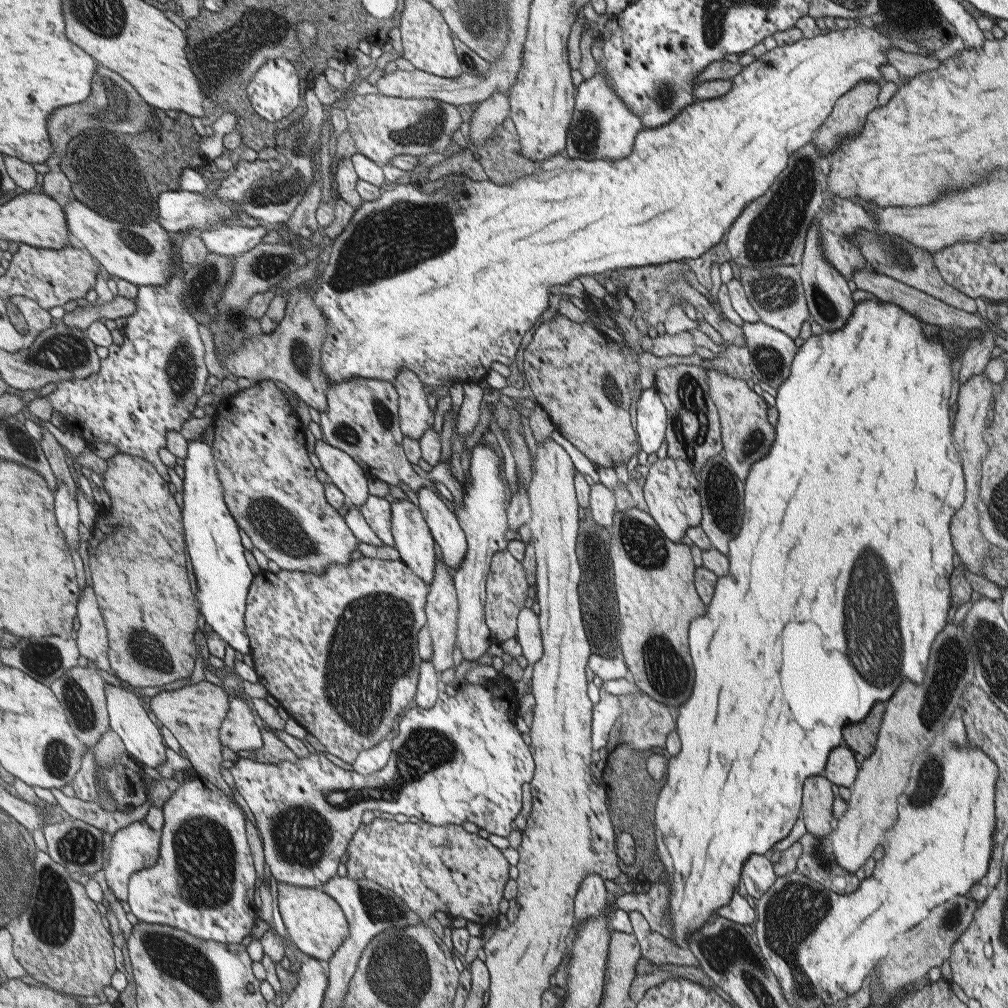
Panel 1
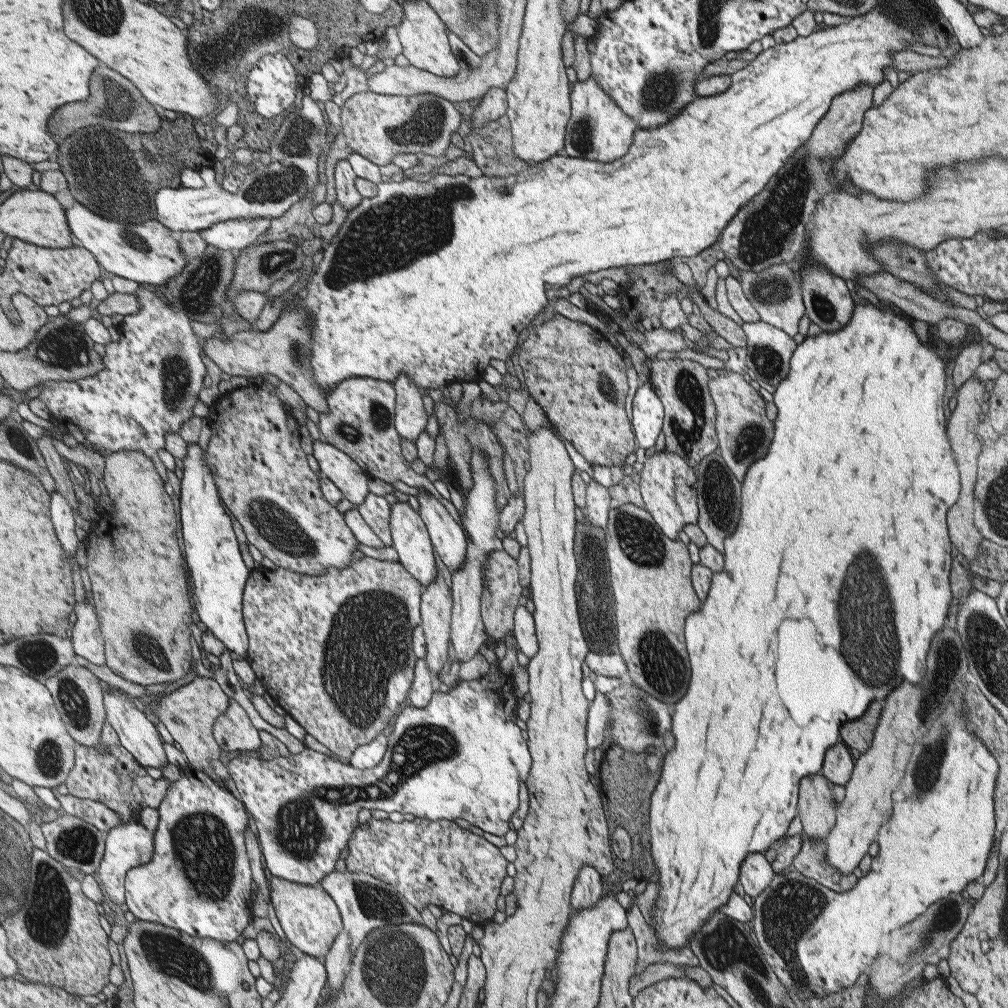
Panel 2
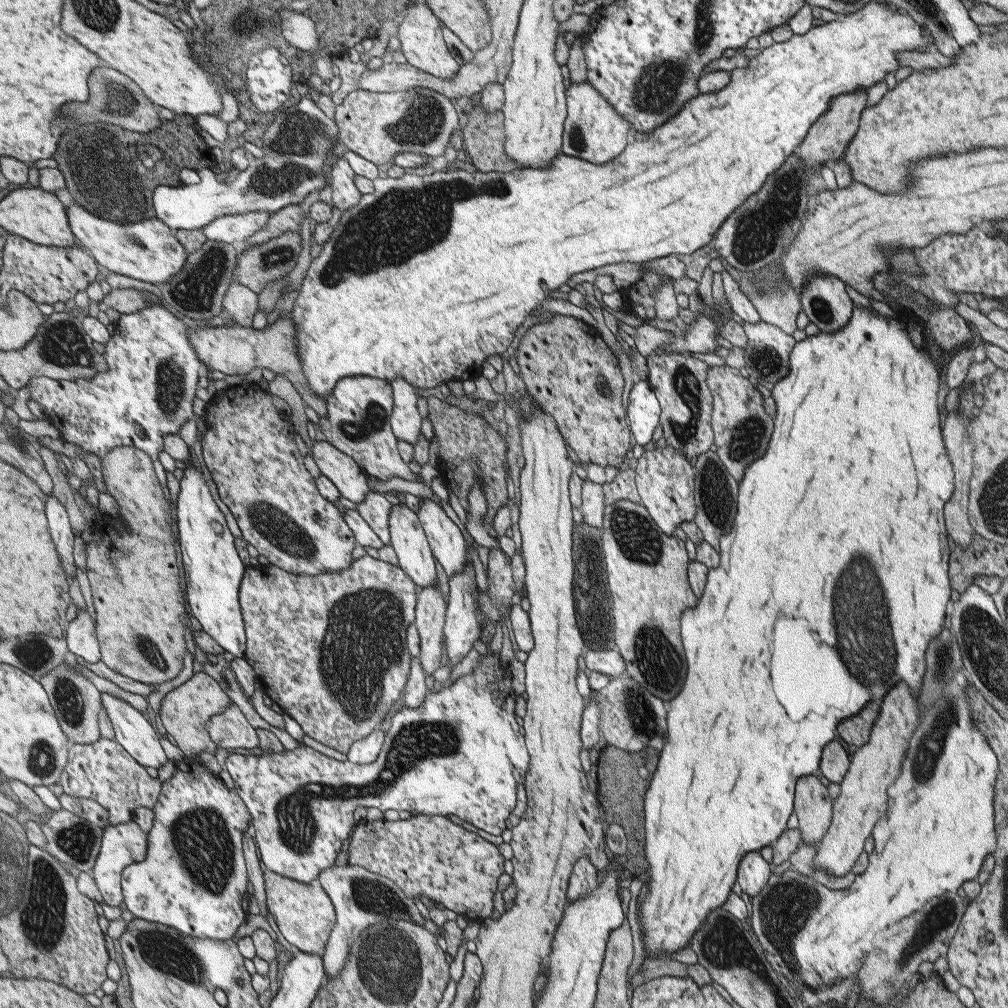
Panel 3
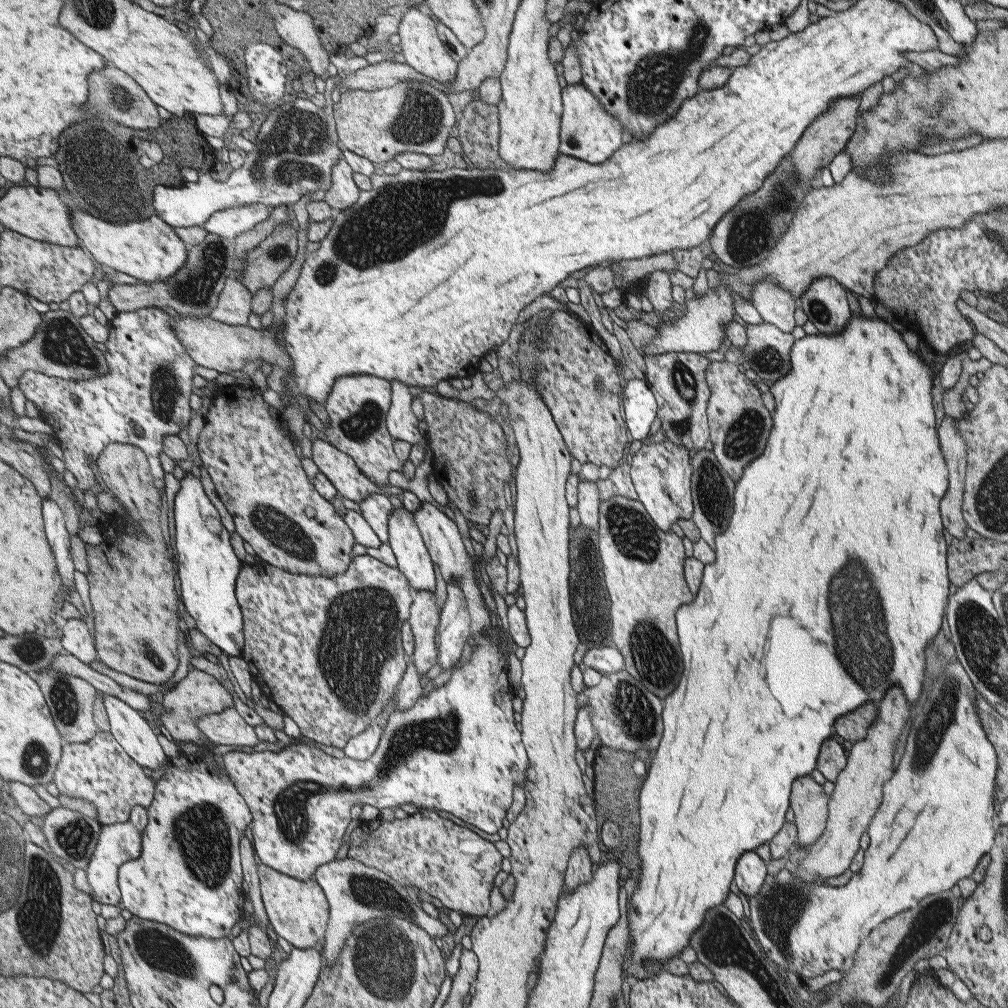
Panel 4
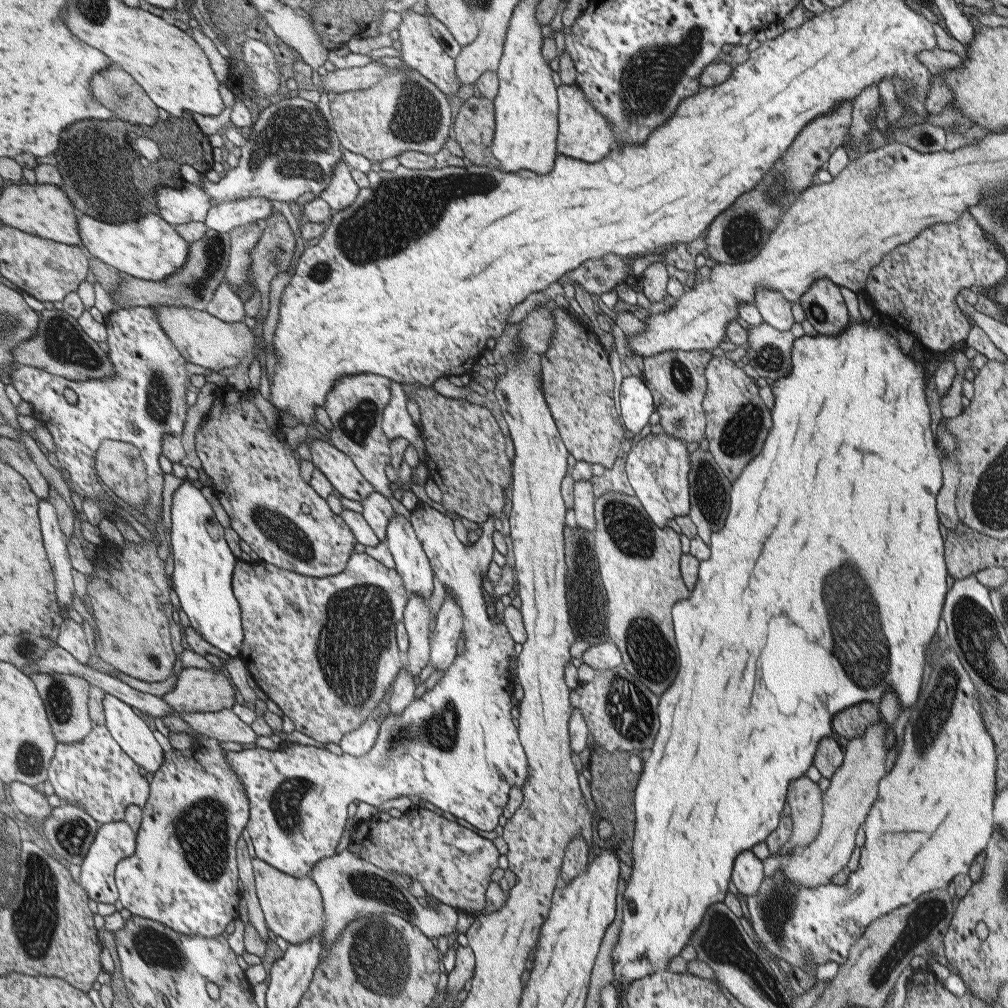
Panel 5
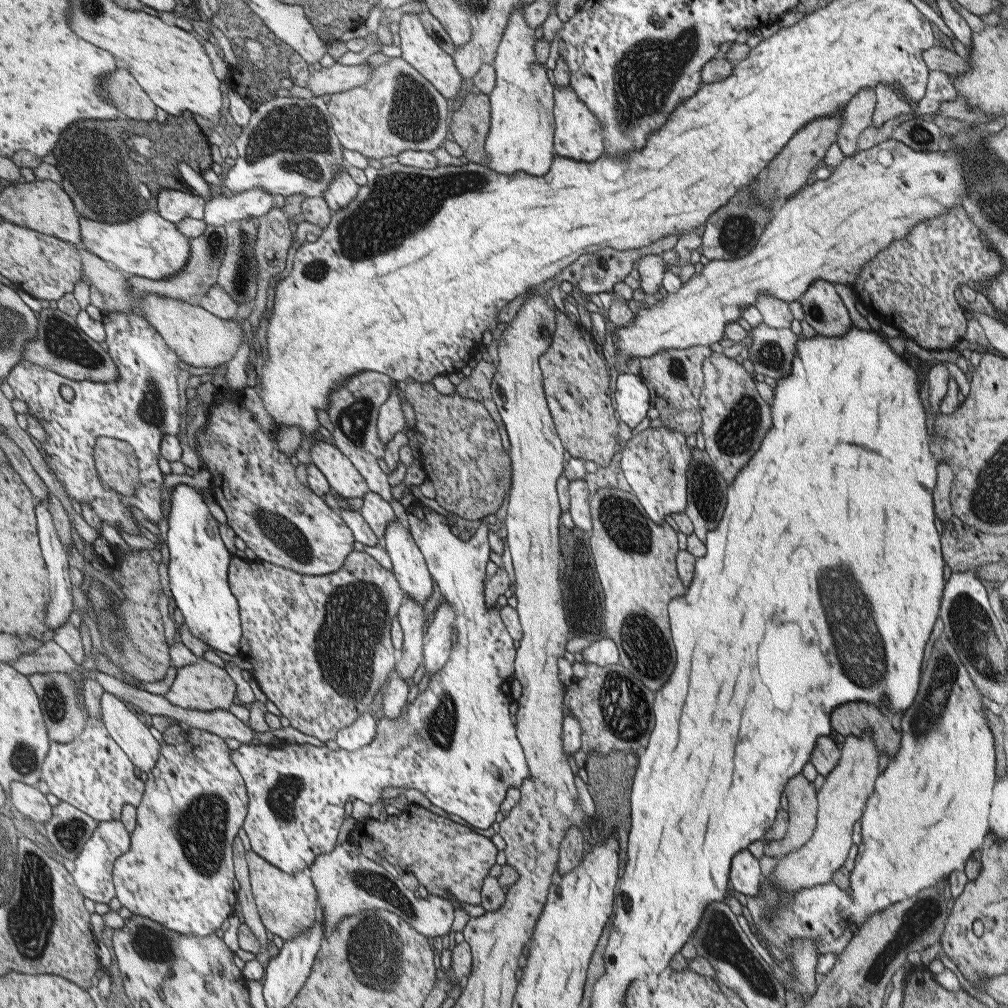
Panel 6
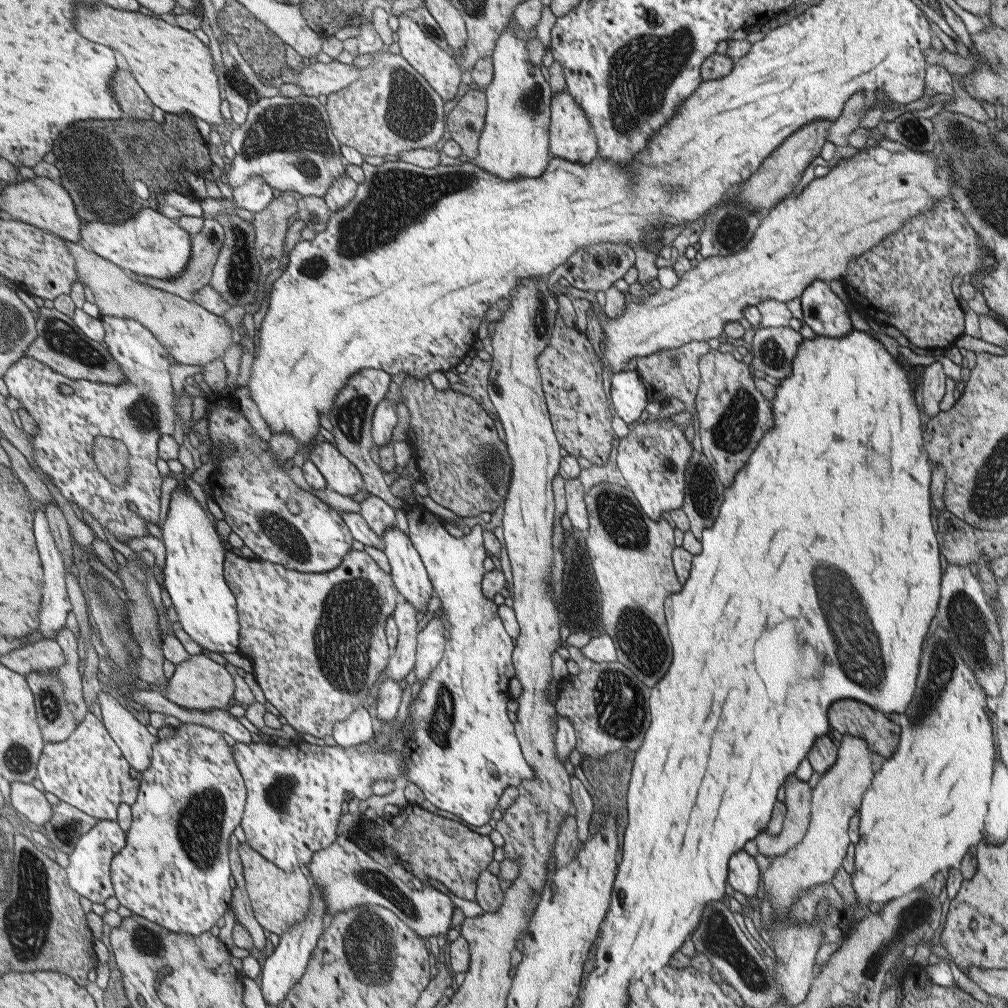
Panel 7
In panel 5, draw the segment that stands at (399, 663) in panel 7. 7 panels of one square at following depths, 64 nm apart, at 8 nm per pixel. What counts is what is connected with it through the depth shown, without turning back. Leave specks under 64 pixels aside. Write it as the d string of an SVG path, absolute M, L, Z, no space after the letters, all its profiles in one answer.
M411 593L403 619L409 641L408 651L403 654L403 669L408 670L414 677L430 664L429 635L432 620L436 620L436 616L430 612L427 599Z

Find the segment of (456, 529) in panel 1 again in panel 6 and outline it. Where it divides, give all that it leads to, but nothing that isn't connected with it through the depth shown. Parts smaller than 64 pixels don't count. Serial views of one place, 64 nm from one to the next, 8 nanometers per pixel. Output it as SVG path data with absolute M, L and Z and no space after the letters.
M415 502L410 507L406 508L408 513L408 521L410 523L409 532L412 539L425 559L428 571L431 578L434 578L436 586L440 588L440 592L443 596L443 601L448 602L450 606L454 606L454 612L456 612L455 627L455 639L453 640L452 651L450 651L450 659L444 663L442 669L435 672L428 681L428 687L424 692L417 695L413 703L408 703L404 706L401 715L398 718L386 718L383 717L377 721L376 736L372 739L370 744L362 746L362 748L354 751L340 748L339 750L332 750L332 748L314 746L312 744L298 744L289 743L285 748L272 748L269 745L255 745L248 746L244 744L242 748L234 750L234 760L238 760L238 768L242 768L242 774L246 776L248 784L250 784L250 820L246 820L246 831L252 838L252 844L254 844L254 850L260 854L260 856L266 858L266 860L272 862L272 864L280 867L282 870L289 872L290 874L308 874L310 868L316 859L324 853L332 853L338 846L338 836L340 836L340 830L344 826L344 820L346 820L346 804L353 800L363 800L366 804L374 804L382 799L382 790L385 787L403 787L404 789L414 788L420 790L426 798L438 808L442 808L445 812L448 812L450 816L458 816L458 820L462 820L462 824L474 826L474 828L494 828L494 824L498 824L498 820L502 820L502 812L500 812L500 803L504 801L506 793L510 788L520 788L524 779L531 778L530 769L528 766L528 760L526 760L526 754L523 752L522 745L516 736L516 700L510 693L510 685L514 684L516 665L514 661L518 658L518 640L514 640L508 632L508 628L504 628L502 620L500 620L500 612L498 608L492 608L488 610L485 601L485 580L487 579L486 566L488 562L494 560L494 550L490 548L489 535L490 528L487 527L487 522L483 521L481 524L474 524L474 528L470 529L470 536L462 536L462 540L451 532L452 521L436 512L433 512L428 506Z

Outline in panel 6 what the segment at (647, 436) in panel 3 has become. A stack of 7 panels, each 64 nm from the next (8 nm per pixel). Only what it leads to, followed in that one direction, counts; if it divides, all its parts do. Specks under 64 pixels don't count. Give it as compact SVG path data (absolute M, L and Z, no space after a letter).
M619 374L616 380L614 400L619 420L632 428L632 435L642 432L654 424L646 416L652 406L652 398L649 388L645 385L640 374Z

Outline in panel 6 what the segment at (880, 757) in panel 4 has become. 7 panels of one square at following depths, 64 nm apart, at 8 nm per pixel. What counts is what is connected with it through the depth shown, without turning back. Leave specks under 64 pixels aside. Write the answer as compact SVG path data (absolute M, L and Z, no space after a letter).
M871 729L859 737L848 735L840 747L838 765L828 774L824 785L818 790L817 830L814 831L813 838L796 851L779 858L774 871L767 877L774 886L782 888L790 896L798 890L826 884L832 880L832 874L848 859L850 847L853 845L854 823L861 822L866 803L880 778L878 767L881 753L876 748Z

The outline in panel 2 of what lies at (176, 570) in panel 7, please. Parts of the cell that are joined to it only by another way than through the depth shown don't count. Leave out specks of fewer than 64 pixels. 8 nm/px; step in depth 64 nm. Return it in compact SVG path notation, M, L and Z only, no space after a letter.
M190 443L189 455L184 459L184 478L182 482L182 525L185 552L188 552L188 564L192 572L192 582L194 582L194 600L196 600L196 610L200 619L207 625L219 640L222 640L230 651L234 651L242 657L248 657L251 647L249 630L245 621L245 598L246 587L249 586L252 579L253 570L248 568L244 562L242 550L240 550L240 540L234 530L234 522L230 514L226 512L221 489L215 476L215 470L212 470L210 460L208 459L208 450L202 450L198 443Z

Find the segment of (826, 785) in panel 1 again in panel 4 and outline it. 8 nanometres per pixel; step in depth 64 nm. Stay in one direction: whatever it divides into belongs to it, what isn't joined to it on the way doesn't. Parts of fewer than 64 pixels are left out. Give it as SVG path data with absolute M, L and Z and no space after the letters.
M804 776L794 782L792 810L794 810L794 822L798 832L798 837L796 837L797 846L814 844L824 834L829 818L828 799L830 799L830 796L826 794L822 785L810 776Z

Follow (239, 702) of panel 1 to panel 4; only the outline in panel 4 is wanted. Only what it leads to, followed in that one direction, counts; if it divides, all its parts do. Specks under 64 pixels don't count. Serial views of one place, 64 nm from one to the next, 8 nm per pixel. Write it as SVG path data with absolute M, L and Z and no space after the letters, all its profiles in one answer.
M235 707L198 719L198 726L216 744L253 747L261 742L256 727L250 726Z

